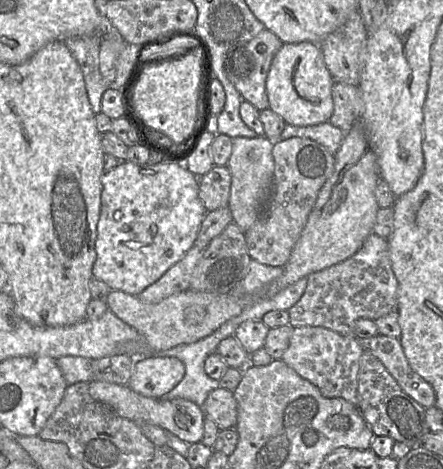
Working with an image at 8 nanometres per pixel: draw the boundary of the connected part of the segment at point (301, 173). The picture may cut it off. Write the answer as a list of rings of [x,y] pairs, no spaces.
[[[298,137],[275,141],[272,155],[275,166],[270,196],[244,237],[252,260],[284,267],[306,226],[320,189],[334,172],[335,156],[323,145]]]

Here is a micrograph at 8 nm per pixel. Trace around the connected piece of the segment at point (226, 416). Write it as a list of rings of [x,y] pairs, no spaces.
[[[217,388],[211,391],[204,402],[205,417],[210,418],[219,428],[235,428],[237,424],[237,402],[233,391]]]

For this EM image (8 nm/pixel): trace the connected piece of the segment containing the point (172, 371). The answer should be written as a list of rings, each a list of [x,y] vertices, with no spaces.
[[[141,356],[135,360],[127,386],[143,396],[160,399],[174,389],[184,376],[185,365],[176,357]]]

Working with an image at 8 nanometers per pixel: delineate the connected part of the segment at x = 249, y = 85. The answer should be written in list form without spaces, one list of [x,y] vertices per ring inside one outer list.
[[[264,29],[242,46],[230,50],[224,61],[224,71],[242,99],[262,111],[269,107],[266,94],[266,79],[272,60],[283,42],[271,31]]]

